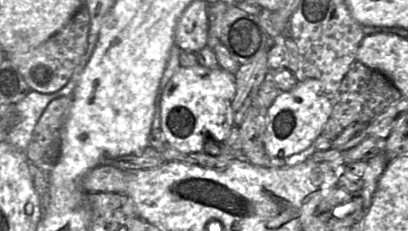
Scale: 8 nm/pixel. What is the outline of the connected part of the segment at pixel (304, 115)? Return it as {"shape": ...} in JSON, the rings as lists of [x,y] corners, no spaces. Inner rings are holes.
{"shape":[[[308,78],[298,82],[290,91],[281,91],[273,103],[267,108],[266,130],[264,134],[264,148],[270,159],[285,159],[298,154],[310,147],[331,117],[333,99],[327,95],[321,82],[314,78]]]}

